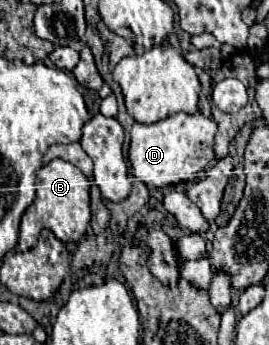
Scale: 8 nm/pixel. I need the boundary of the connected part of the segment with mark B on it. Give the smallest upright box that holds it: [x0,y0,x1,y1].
[17,159,91,252]

